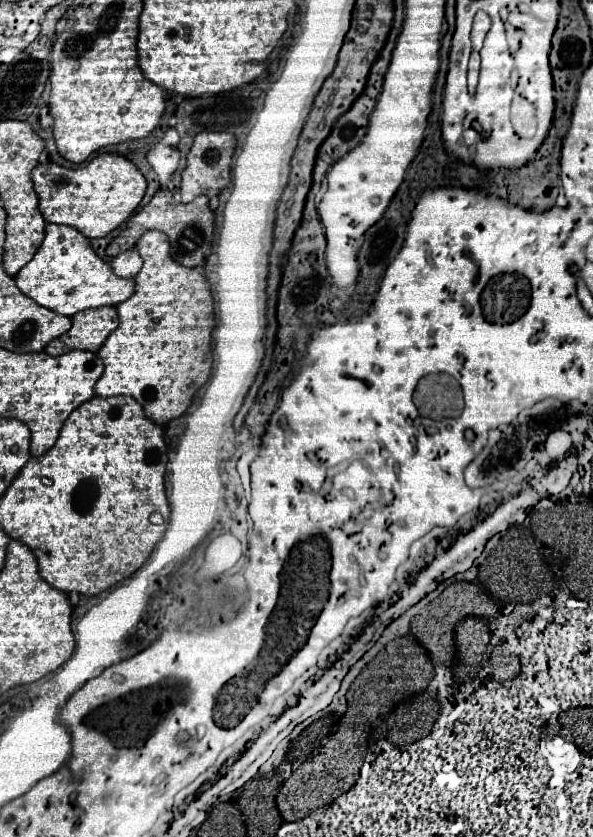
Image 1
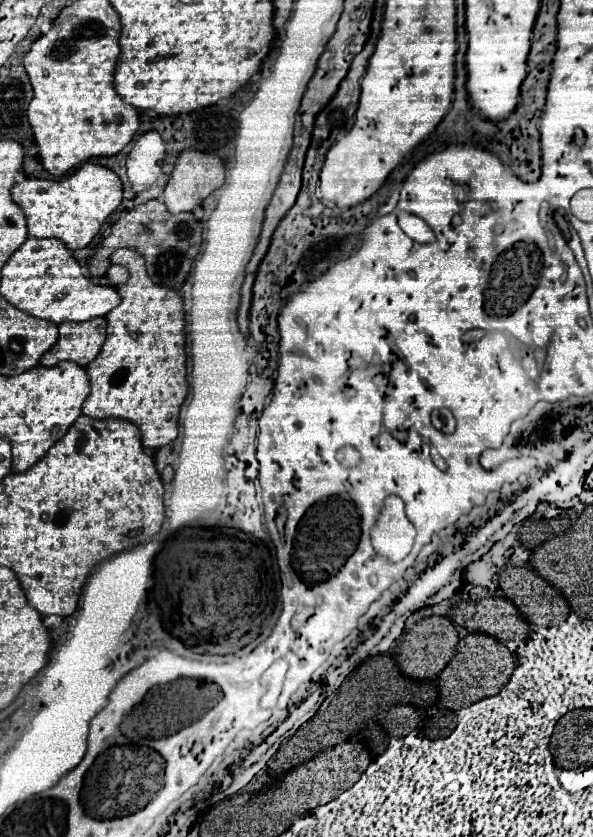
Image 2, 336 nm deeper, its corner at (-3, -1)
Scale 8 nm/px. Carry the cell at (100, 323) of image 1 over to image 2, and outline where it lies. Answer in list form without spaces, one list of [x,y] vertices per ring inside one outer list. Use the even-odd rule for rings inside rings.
[[[96,317],[84,323],[60,323],[60,337],[56,345],[42,355],[40,363],[52,367],[60,361],[74,361],[78,365],[88,365],[106,341],[106,319]]]

